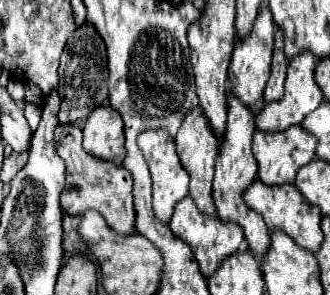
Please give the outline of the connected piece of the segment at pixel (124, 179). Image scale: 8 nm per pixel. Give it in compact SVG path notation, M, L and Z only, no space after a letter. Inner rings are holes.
M59 125L55 129L55 149L65 161L65 189L61 191L61 211L67 215L83 215L87 209L99 211L111 229L119 235L135 233L135 209L131 195L131 175L125 167L97 159L83 147L83 133L75 125Z

